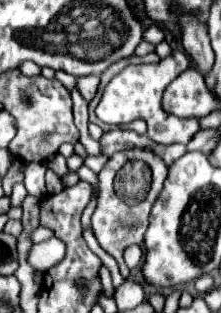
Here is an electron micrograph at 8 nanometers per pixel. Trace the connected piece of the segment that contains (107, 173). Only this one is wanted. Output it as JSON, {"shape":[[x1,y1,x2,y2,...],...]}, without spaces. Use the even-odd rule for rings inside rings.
{"shape":[[133,148,133,150,117,152,117,154,113,154,113,156,107,160,107,164,103,166,103,170,99,172,99,198,97,198,97,208,95,208,93,216,91,216,93,232,95,232,95,238,99,240,101,248,103,248,105,252,109,252,109,254,117,260,123,278,129,276,129,268,127,268,127,264,123,262,123,250,125,250,127,246,131,246,131,244,141,244,141,242,143,242,143,234,145,234,147,224,149,224,151,206,153,206,153,202,157,200,157,196,159,196,159,192,161,192,161,188,163,188,163,180,165,180,167,174,168,167,165,162,161,160,159,152,147,150,147,148],[135,158,145,160,145,162,151,166,151,170,153,170,153,182,151,182,151,190,149,190,149,194,145,196,145,200,139,202,139,204,135,204,135,206,129,206,129,204,125,204,125,202,115,194,113,180,115,180,115,176,117,176,119,168,121,168,127,160,135,160]]}

